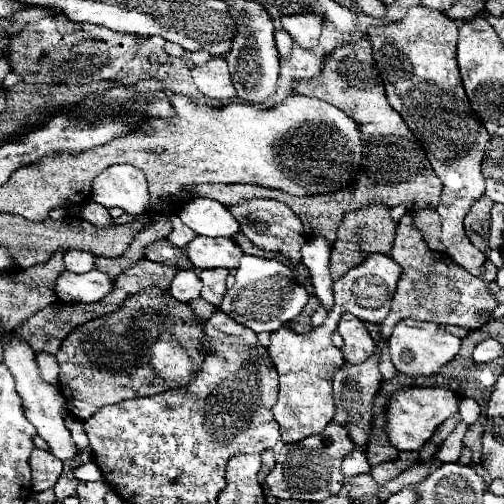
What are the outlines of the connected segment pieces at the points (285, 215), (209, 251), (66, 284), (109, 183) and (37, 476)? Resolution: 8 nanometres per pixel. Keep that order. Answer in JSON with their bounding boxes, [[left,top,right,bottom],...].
[[228,199,304,265],[186,235,242,269],[54,269,114,303],[92,165,150,213],[30,449,62,491]]

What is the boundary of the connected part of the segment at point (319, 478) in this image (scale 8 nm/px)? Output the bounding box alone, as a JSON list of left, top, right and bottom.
[266,423,354,501]

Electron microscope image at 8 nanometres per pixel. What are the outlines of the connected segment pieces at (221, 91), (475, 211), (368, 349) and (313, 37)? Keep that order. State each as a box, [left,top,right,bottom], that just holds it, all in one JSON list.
[[190,57,236,99],[464,195,494,251],[338,313,376,365],[280,11,322,49]]

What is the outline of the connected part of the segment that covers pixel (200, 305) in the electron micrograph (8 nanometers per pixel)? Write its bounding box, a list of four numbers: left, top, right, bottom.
[188,297,218,321]

